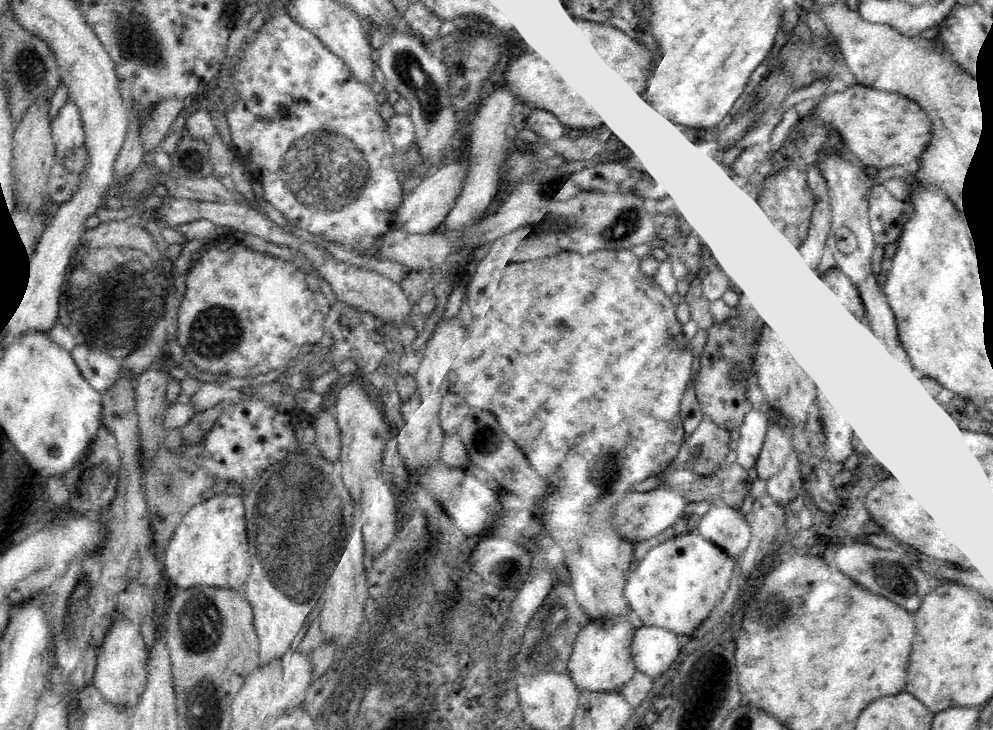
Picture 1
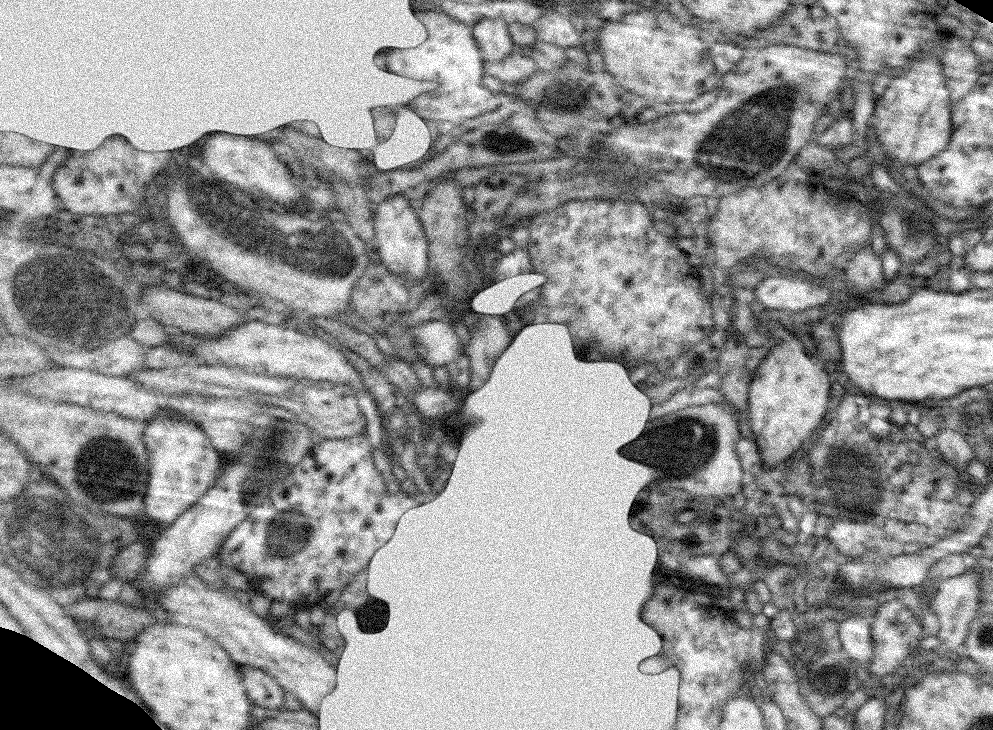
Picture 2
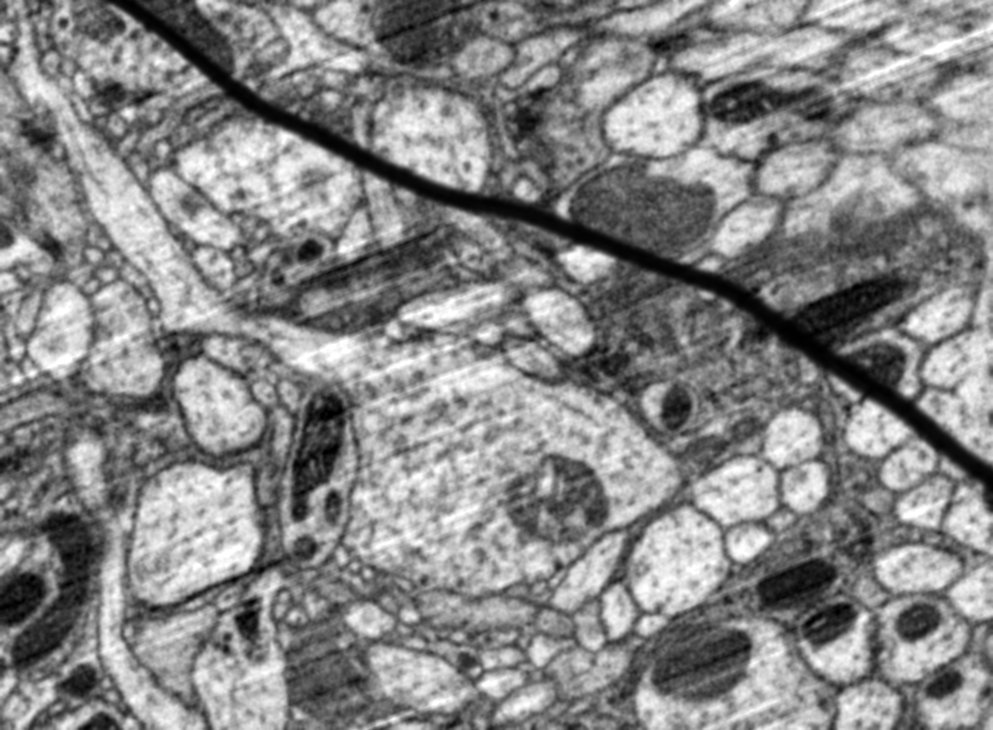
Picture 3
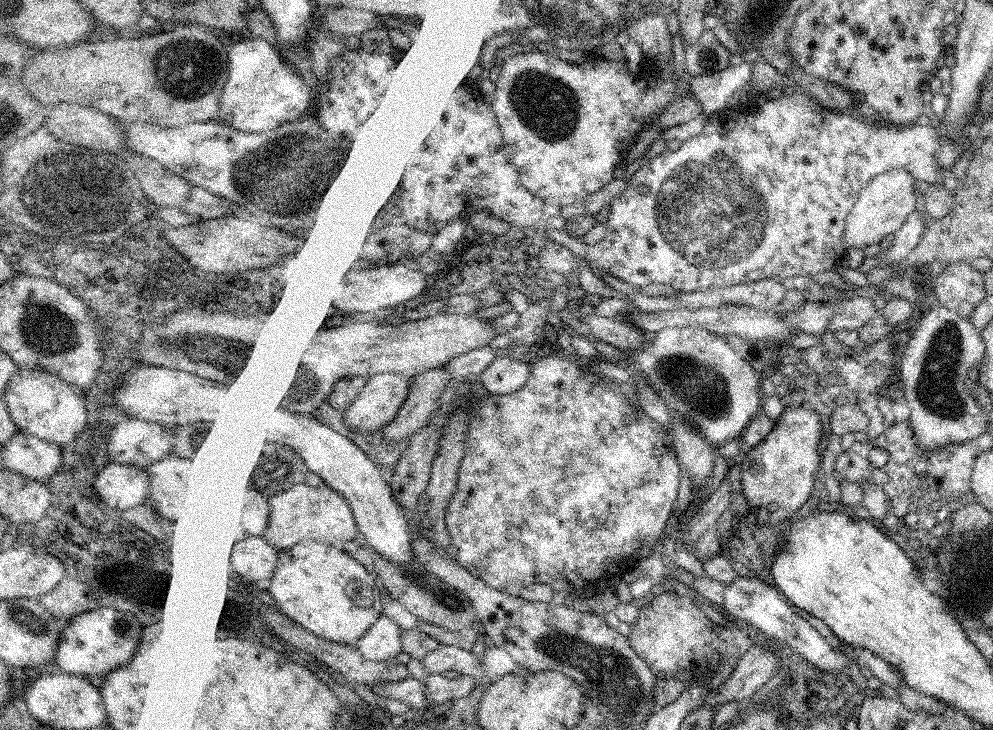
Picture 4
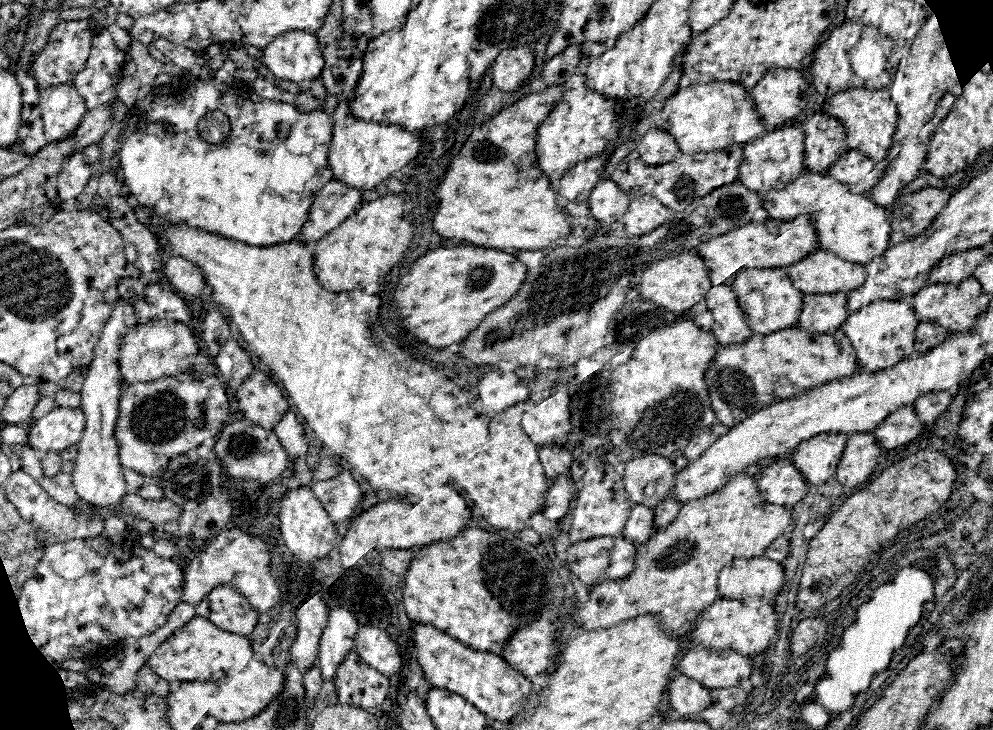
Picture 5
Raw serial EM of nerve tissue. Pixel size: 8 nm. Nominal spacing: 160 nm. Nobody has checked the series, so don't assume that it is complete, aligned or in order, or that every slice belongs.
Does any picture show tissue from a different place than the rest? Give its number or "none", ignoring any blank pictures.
5

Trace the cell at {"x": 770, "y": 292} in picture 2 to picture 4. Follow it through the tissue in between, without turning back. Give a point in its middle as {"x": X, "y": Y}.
{"x": 758, "y": 603}

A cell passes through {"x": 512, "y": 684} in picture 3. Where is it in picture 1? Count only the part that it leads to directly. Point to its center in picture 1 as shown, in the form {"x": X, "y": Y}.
{"x": 777, "y": 445}

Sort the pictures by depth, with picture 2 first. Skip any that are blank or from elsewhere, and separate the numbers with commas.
2, 4, 1, 3

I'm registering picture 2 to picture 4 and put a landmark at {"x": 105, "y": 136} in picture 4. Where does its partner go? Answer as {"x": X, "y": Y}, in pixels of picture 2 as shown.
{"x": 77, "y": 374}

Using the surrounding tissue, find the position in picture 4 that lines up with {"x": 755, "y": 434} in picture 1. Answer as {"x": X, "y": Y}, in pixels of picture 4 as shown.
{"x": 493, "y": 669}

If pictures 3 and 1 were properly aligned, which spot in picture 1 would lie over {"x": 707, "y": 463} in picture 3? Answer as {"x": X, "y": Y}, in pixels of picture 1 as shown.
{"x": 578, "y": 601}

